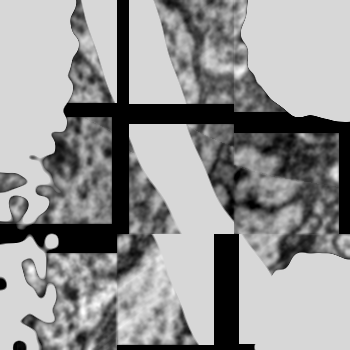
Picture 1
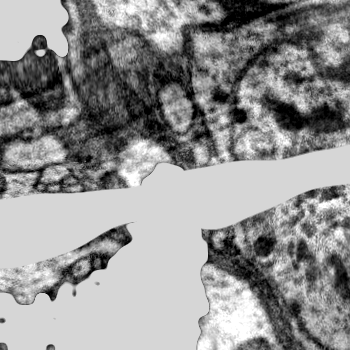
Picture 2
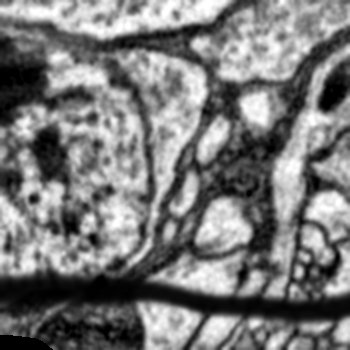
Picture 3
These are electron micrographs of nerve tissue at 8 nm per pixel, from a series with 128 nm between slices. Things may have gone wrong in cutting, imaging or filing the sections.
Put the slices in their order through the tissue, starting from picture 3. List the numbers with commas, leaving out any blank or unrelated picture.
3, 2, 1

